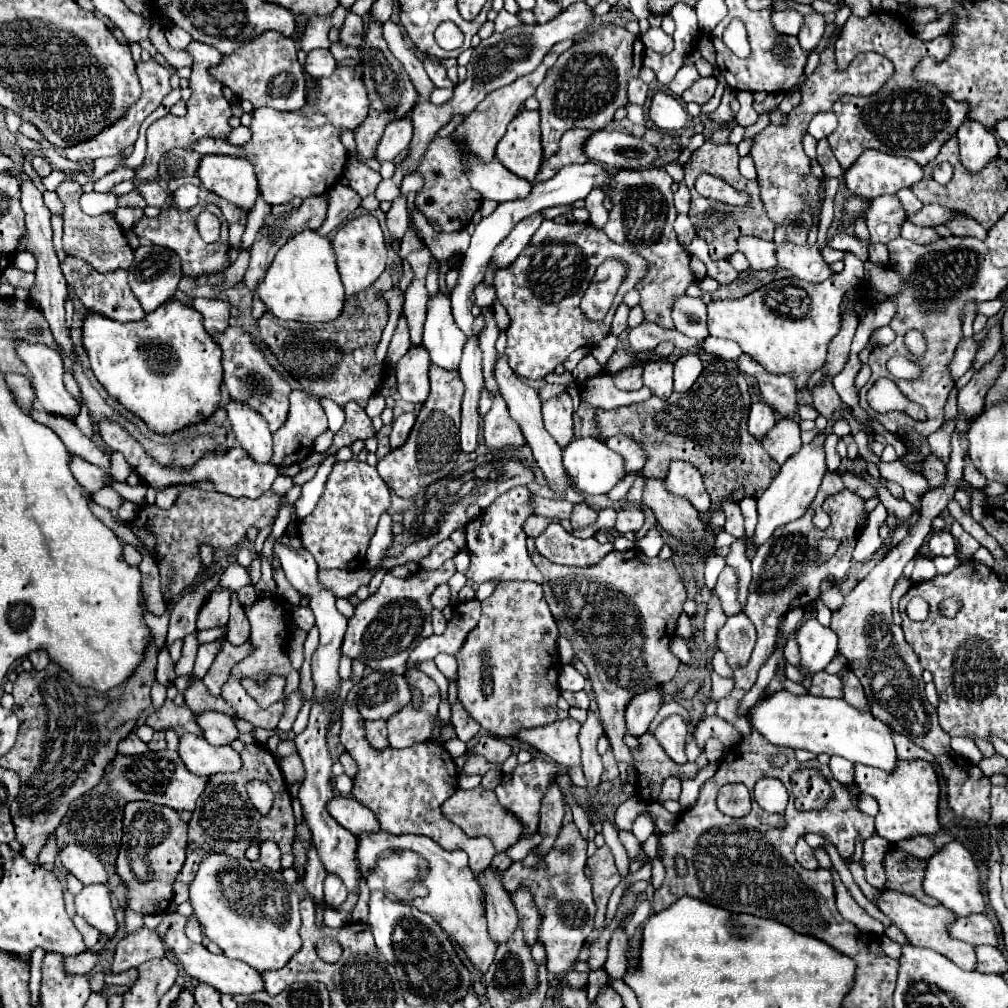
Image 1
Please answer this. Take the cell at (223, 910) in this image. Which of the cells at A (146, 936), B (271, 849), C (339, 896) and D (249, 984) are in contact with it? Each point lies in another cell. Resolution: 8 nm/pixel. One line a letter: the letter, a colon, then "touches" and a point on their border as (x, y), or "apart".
A: apart
B: touches (267, 867)
C: apart
D: touches (242, 961)

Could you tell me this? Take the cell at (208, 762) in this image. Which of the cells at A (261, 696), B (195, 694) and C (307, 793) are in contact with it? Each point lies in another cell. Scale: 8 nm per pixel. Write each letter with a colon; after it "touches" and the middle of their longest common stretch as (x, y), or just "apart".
A: apart
B: apart
C: apart

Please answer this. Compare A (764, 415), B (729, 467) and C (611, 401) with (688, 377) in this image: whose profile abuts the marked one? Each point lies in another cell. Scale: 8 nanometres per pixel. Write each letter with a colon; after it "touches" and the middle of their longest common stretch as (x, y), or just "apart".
A: apart
B: touches (692, 384)
C: apart

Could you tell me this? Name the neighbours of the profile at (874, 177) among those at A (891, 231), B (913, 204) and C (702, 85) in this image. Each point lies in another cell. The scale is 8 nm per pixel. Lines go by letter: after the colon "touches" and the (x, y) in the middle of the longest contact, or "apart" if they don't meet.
A: touches (881, 195)
B: touches (902, 187)
C: apart

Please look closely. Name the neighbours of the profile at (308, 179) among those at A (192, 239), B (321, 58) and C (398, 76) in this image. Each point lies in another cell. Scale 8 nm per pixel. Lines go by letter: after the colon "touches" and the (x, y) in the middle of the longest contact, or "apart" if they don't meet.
A: apart
B: touches (330, 74)
C: touches (369, 104)

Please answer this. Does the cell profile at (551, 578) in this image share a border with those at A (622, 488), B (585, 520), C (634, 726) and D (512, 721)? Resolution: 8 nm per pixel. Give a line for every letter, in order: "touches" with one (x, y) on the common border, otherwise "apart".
A: apart
B: apart
C: touches (630, 700)
D: touches (550, 609)

